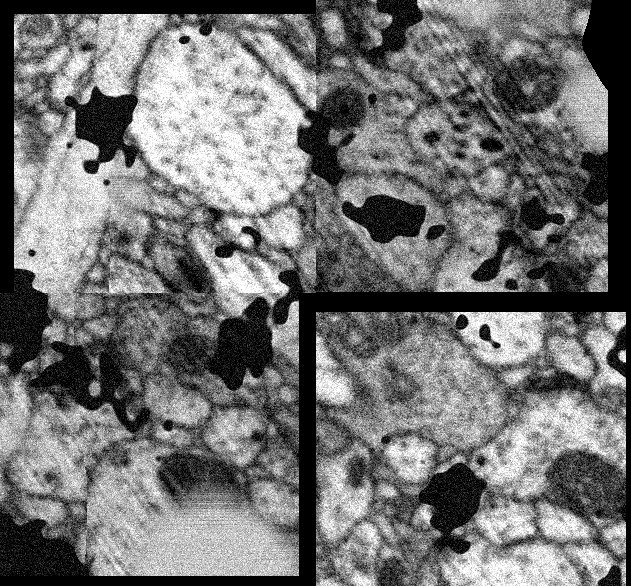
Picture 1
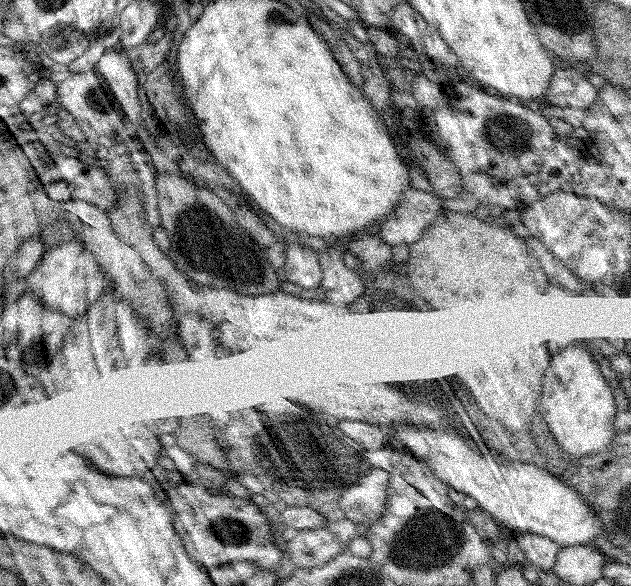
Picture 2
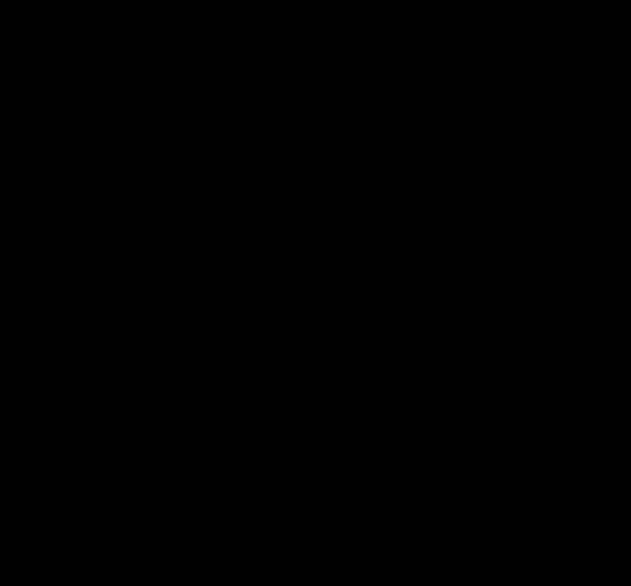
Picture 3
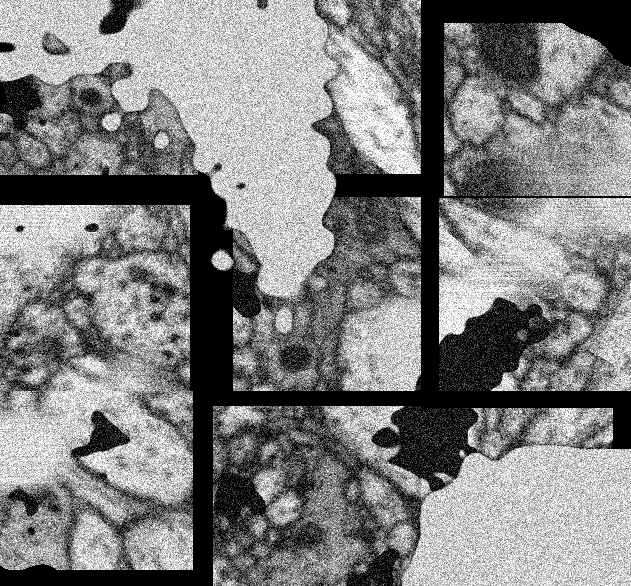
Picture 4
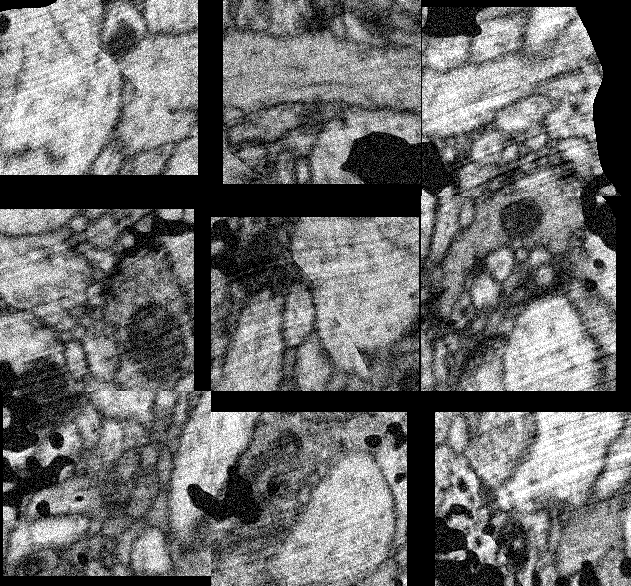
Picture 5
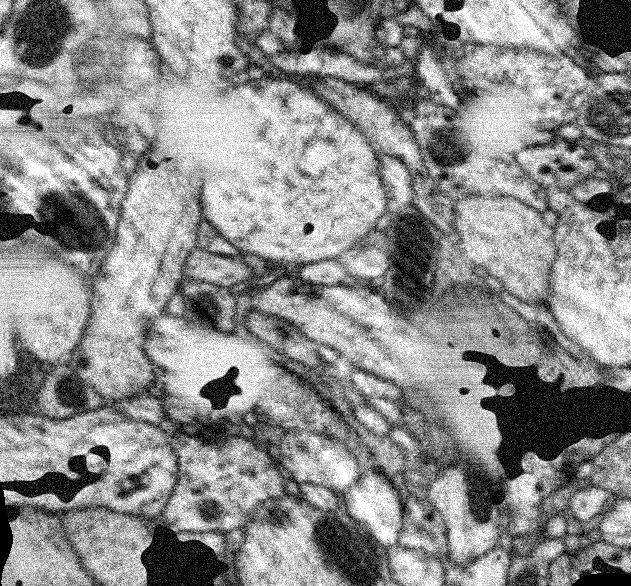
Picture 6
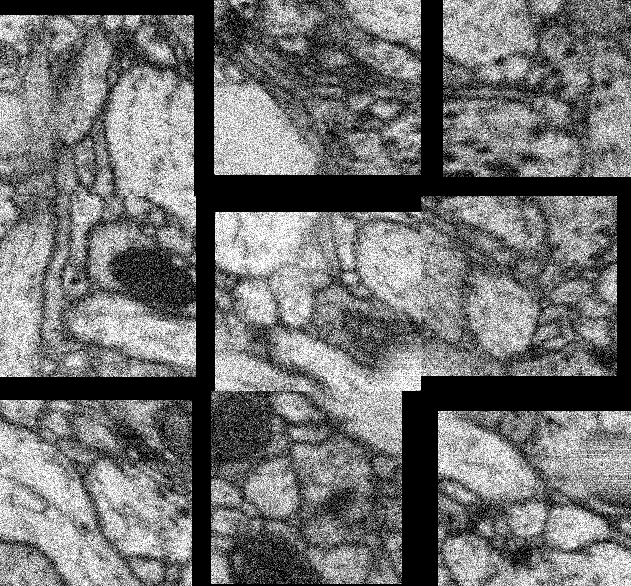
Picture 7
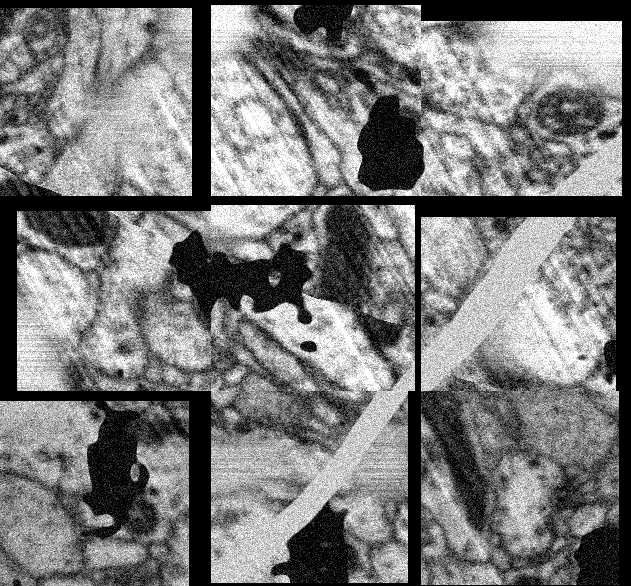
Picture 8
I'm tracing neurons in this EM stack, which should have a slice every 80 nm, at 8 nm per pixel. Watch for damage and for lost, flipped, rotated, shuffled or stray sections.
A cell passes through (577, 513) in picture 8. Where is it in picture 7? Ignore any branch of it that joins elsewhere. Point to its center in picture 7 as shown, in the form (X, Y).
(529, 519)

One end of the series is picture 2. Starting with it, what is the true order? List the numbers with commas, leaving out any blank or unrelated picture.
2, 7, 4, 5, 1, 6, 8

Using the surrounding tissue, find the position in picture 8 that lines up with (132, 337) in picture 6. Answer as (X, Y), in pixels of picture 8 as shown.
(140, 327)

